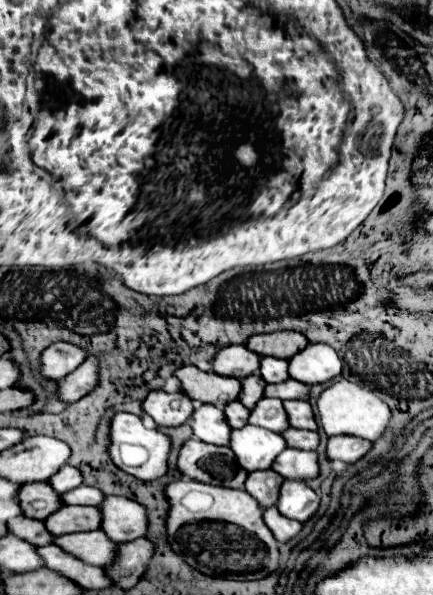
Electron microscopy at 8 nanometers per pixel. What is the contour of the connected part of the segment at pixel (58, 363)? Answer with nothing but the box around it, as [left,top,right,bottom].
[40,342,86,380]

